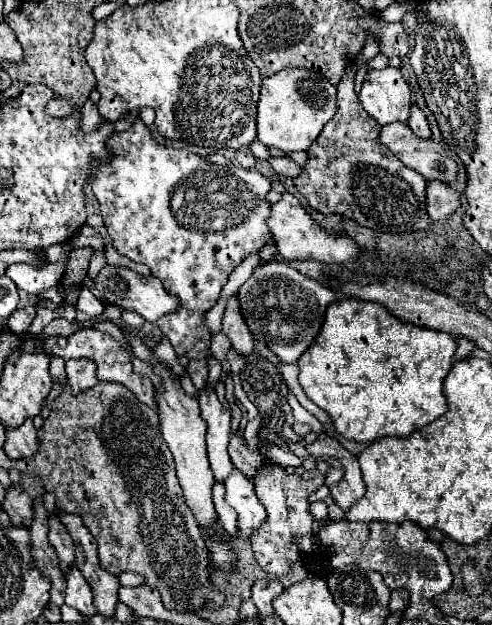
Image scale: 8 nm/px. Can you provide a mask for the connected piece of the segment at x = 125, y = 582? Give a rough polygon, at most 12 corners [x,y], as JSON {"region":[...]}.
{"region":[[134,572],[118,575],[122,586],[138,587],[145,582],[143,576]]}

